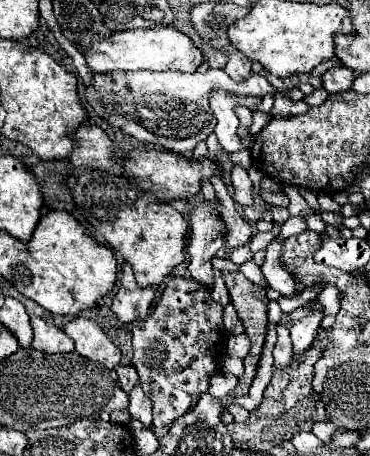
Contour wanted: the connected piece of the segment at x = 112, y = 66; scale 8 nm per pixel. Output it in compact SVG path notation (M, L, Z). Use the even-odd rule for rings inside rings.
M153 28L153 30L125 30L117 32L111 38L101 38L93 42L91 50L77 46L93 72L137 72L137 70L181 70L181 72L197 72L205 62L201 50L193 44L189 36L179 32L177 28Z

